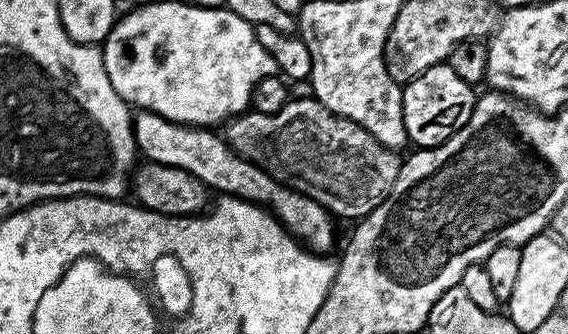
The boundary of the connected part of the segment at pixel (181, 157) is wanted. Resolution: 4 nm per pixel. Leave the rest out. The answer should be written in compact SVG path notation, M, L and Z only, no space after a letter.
M140 111L135 114L132 134L139 156L144 161L166 163L166 167L182 167L182 171L190 171L194 179L202 179L209 190L216 192L217 189L217 194L255 201L274 214L280 224L313 253L328 255L333 252L332 244L336 241L336 229L332 226L333 214L305 193L299 193L297 189L274 180L266 171L235 153L219 132L199 125L179 125L177 121L157 113Z

